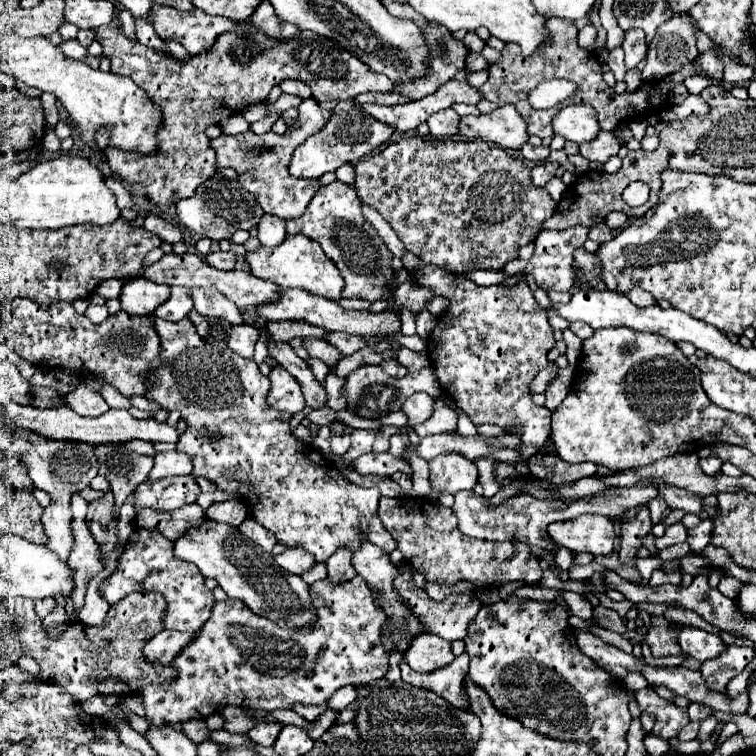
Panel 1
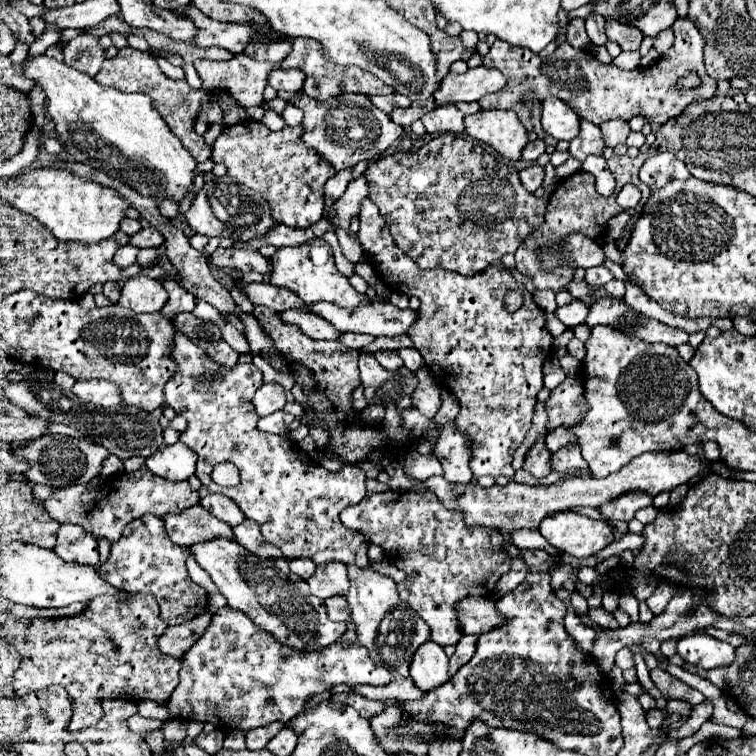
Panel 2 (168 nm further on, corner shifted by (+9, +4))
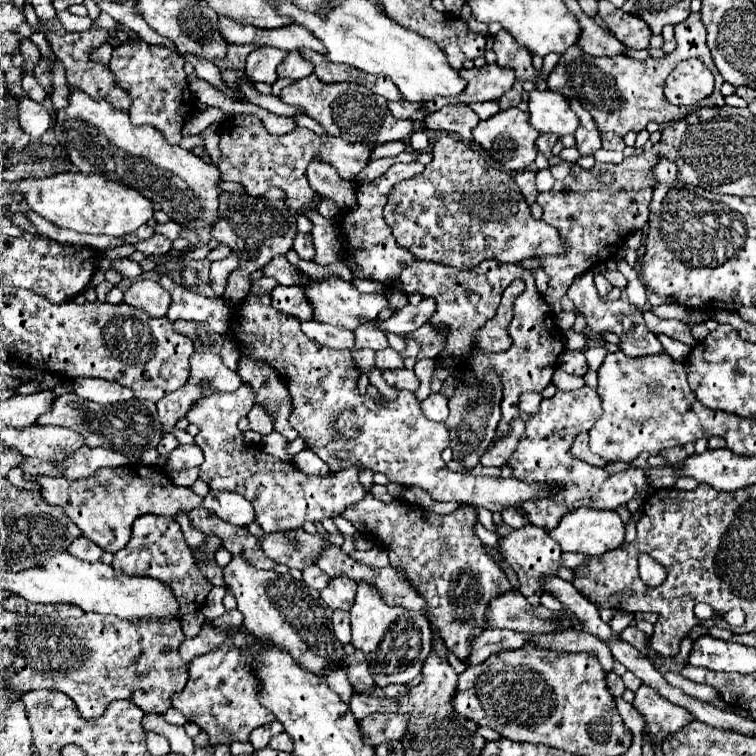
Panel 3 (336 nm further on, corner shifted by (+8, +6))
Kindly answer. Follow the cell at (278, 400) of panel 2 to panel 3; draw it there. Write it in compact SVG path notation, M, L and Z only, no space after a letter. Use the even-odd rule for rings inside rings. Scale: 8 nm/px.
M260 404L252 406L252 410L248 412L248 422L250 430L260 434L270 434L274 428L274 416L270 416L270 412L266 412L266 408L262 408Z

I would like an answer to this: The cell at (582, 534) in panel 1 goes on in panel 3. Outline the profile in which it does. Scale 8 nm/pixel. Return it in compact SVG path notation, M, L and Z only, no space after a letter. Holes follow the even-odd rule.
M578 508L568 512L554 530L550 530L550 536L560 544L562 552L582 552L588 556L602 556L608 550L618 548L624 542L624 524L614 510L590 510L590 508Z

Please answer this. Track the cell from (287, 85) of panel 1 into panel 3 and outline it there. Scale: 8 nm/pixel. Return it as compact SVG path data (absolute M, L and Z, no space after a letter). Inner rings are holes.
M290 52L286 60L278 66L278 76L280 78L290 78L290 80L302 80L312 74L312 64L308 64L298 52Z

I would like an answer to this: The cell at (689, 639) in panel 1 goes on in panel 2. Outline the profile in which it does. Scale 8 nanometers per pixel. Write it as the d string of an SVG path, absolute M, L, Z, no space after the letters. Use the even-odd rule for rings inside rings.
M703 632L687 634L685 638L681 638L677 644L677 652L685 662L705 670L731 666L735 660L735 648L731 644L711 638Z

